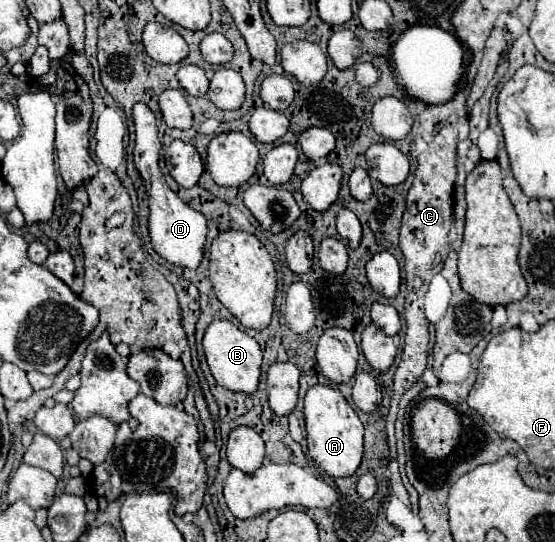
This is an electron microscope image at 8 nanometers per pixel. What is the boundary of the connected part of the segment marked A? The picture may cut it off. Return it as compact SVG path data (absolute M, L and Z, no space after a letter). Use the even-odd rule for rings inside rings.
M313 385L305 395L307 447L313 461L331 477L353 475L363 457L363 423L355 409L345 401L343 393L329 385Z

